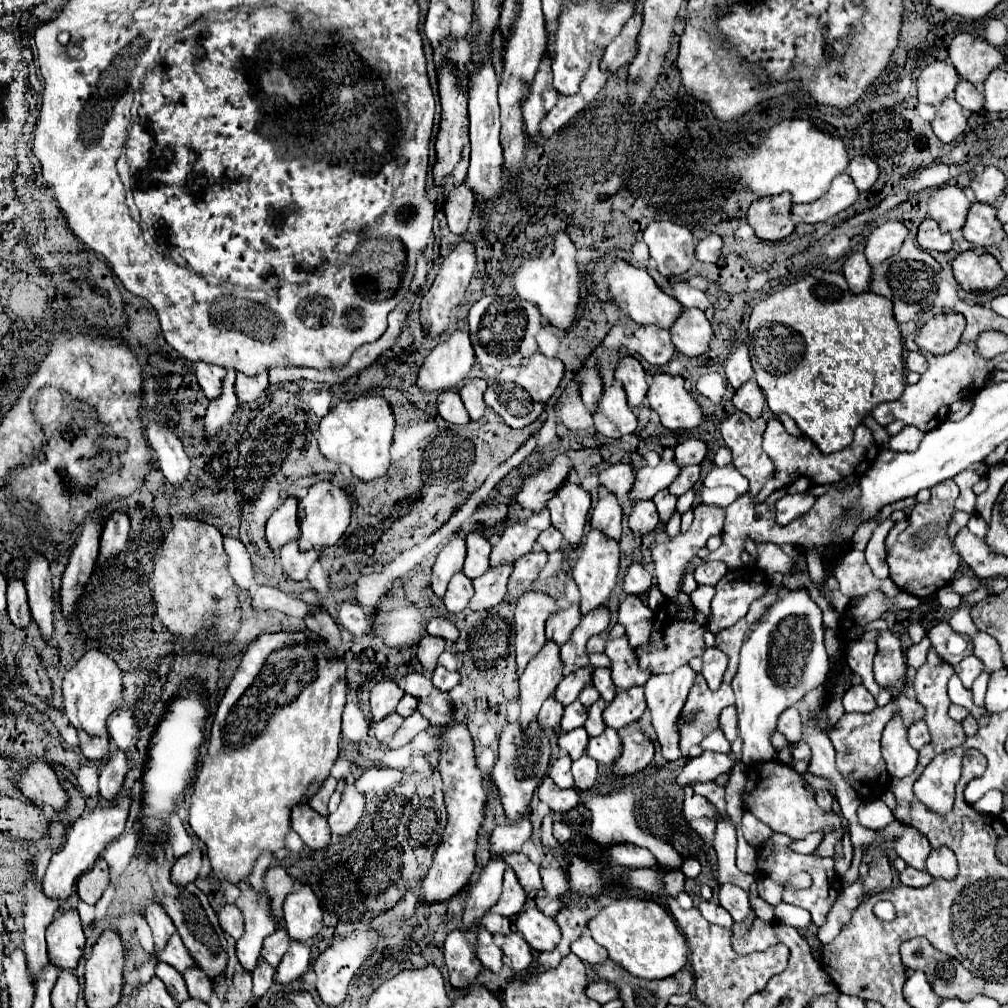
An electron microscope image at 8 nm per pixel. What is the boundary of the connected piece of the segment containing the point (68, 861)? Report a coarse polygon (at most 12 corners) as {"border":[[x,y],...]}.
{"border":[[129,804],[89,810],[69,826],[43,880],[67,900],[77,878],[121,836]]}

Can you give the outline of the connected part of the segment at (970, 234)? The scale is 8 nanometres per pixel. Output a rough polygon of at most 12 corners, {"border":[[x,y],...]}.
{"border":[[975,202],[963,226],[973,246],[1005,240],[995,208]]}

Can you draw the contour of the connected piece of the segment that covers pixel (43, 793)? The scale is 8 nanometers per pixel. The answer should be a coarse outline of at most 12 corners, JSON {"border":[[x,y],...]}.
{"border":[[43,760],[21,770],[19,788],[39,808],[69,806],[55,770]]}

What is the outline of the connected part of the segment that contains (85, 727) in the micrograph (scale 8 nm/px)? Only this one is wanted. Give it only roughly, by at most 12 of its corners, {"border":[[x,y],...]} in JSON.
{"border":[[89,650],[65,672],[63,710],[87,760],[109,754],[121,670]]}

